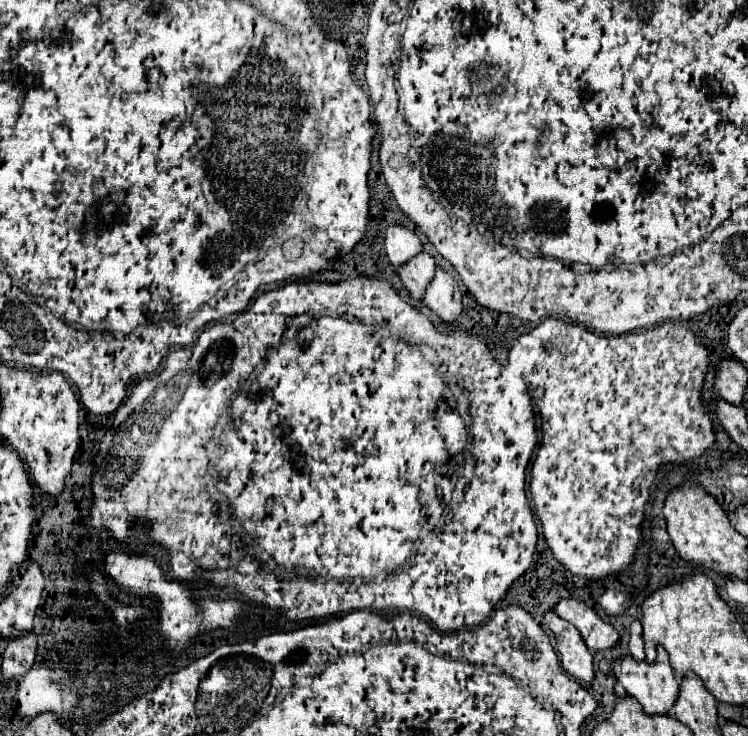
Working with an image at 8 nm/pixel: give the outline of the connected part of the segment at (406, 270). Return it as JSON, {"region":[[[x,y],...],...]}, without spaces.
{"region":[[[422,250],[414,258],[410,258],[410,262],[398,268],[398,276],[414,298],[422,298],[426,290],[426,282],[434,276],[434,270],[436,270],[434,258],[426,250]]]}

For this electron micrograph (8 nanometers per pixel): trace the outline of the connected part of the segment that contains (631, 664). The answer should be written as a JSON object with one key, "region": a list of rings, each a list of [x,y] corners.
{"region":[[[658,646],[656,650],[658,650],[658,656],[652,664],[646,662],[646,660],[636,662],[632,656],[622,656],[622,658],[612,662],[612,670],[614,670],[616,680],[624,686],[624,690],[630,696],[634,696],[646,708],[648,714],[668,714],[672,710],[674,698],[678,694],[678,680],[674,676],[670,662],[668,662],[666,650],[662,646]]]}

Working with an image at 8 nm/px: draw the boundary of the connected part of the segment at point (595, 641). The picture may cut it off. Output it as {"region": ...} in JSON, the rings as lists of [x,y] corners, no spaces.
{"region":[[[564,598],[556,604],[554,612],[578,628],[578,632],[582,634],[590,652],[606,650],[606,648],[614,646],[620,638],[618,632],[610,624],[606,624],[602,618],[598,618],[596,610],[586,606],[582,600]]]}

